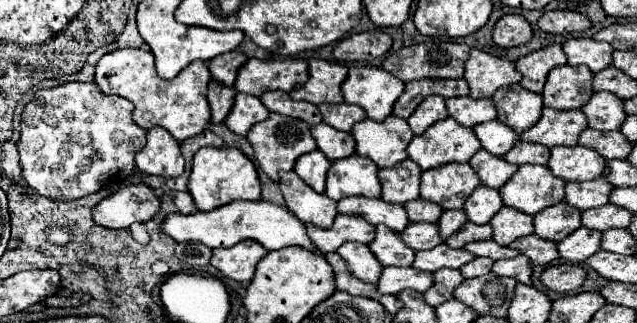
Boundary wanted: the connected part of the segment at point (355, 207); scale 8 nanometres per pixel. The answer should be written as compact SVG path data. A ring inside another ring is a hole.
M343 197L337 201L337 213L341 215L359 215L371 225L385 225L391 231L403 231L409 225L403 205L391 205L381 199L367 197Z

